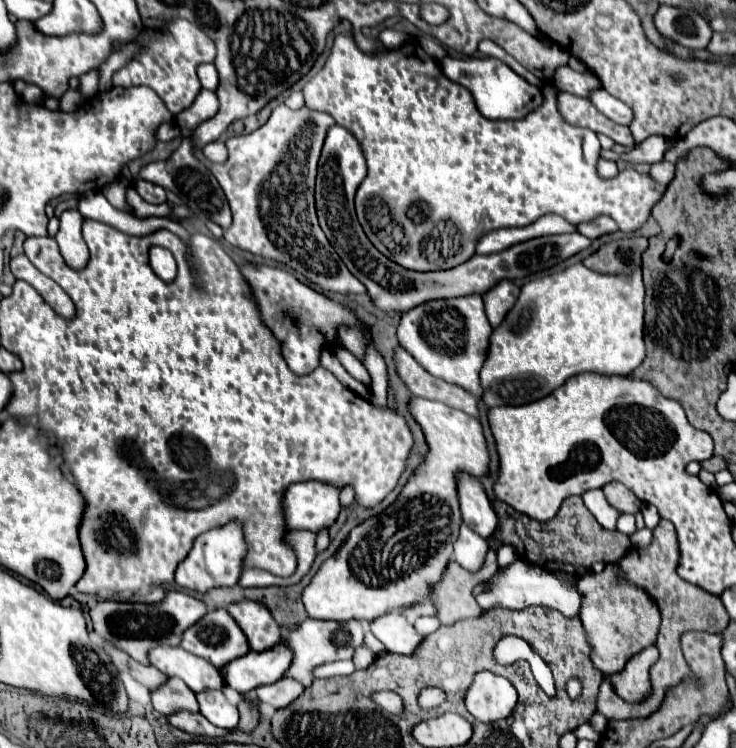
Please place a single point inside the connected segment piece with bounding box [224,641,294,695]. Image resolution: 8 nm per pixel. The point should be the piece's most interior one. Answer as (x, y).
(245, 673)

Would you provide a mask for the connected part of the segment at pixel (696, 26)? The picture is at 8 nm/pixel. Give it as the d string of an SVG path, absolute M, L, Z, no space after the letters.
M660 5L654 15L654 25L662 37L688 49L706 49L712 37L712 29L700 13L690 13L688 9L670 5Z

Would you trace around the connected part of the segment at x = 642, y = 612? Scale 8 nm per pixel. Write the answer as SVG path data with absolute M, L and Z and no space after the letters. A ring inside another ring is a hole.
M606 565L604 571L586 573L578 579L578 589L582 589L582 595L586 595L580 619L592 647L590 659L594 665L598 665L600 671L622 671L634 653L656 641L660 627L660 613L652 597L644 589L630 585L618 577L622 577L618 567Z

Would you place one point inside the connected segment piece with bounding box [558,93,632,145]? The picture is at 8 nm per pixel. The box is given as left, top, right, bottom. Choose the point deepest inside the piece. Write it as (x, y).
(578, 111)

